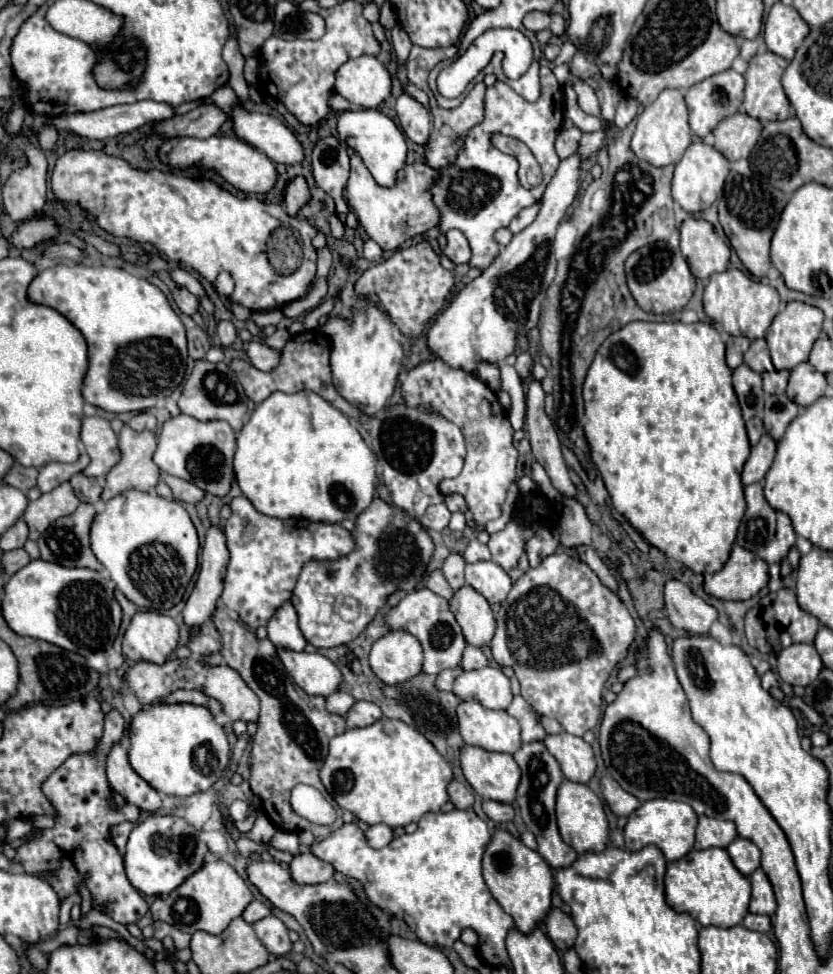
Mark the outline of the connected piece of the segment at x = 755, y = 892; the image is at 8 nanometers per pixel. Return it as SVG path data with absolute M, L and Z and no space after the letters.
M756 869L750 875L752 883L752 899L750 899L750 913L764 913L772 915L776 911L776 899L772 893L772 885L762 869Z

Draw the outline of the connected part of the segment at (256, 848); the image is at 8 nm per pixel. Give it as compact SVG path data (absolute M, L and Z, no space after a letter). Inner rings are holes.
M238 839L238 841L236 841L236 847L238 847L238 853L240 853L240 855L248 857L248 855L252 855L252 853L260 853L266 845L264 845L264 843L254 843L254 841L250 841L250 839Z

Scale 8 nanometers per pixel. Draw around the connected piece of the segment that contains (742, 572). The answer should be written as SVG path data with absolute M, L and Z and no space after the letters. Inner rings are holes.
M734 545L732 549L734 551L722 571L706 577L704 591L718 599L744 601L768 585L768 565L762 557L754 557L754 553L742 549L740 545Z

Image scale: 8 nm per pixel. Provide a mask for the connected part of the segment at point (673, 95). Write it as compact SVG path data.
M664 89L658 95L658 99L646 105L644 111L638 115L630 149L640 159L652 163L654 167L666 167L666 165L678 163L690 143L692 143L692 133L688 125L688 109L684 103L684 93L680 89Z

